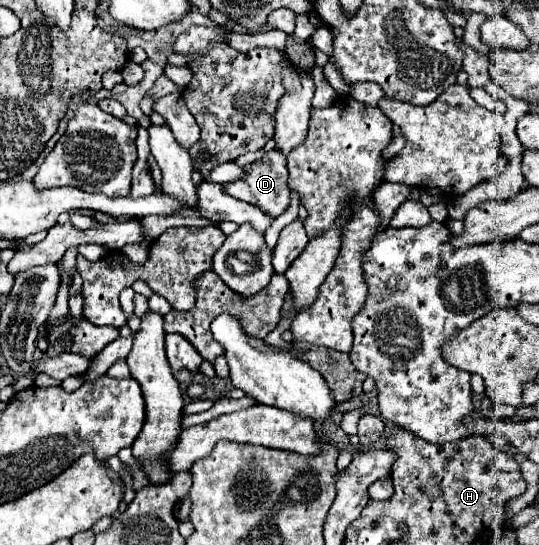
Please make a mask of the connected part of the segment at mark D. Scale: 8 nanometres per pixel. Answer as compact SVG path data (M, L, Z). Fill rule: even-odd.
M271 150L267 152L259 162L253 162L249 166L245 166L245 176L243 180L237 180L237 182L231 182L225 186L225 190L237 198L237 200L243 200L243 202L249 202L253 206L257 206L261 212L269 214L271 218L277 218L281 216L289 204L291 204L291 190L287 186L287 158L279 152L279 150Z

